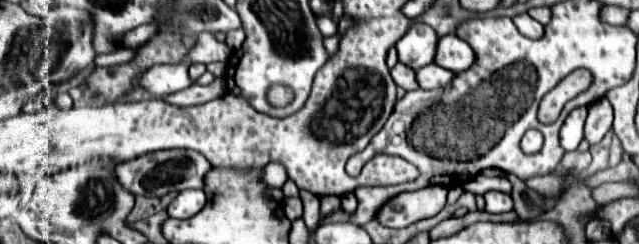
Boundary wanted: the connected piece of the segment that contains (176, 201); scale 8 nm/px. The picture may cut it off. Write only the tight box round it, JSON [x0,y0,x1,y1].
[167,190,205,218]

